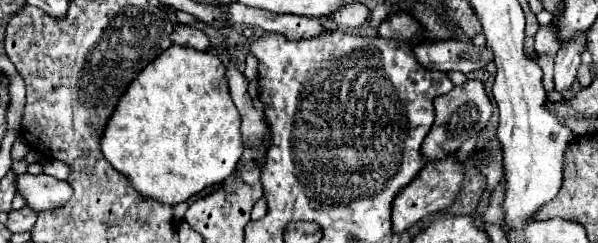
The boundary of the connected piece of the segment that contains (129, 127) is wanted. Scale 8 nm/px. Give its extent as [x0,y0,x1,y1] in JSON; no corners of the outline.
[100,44,242,206]

